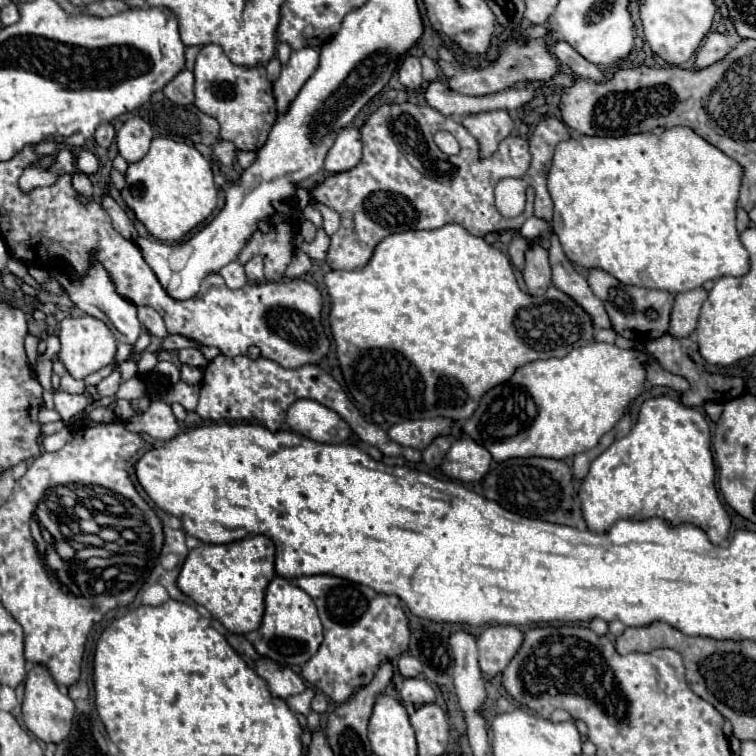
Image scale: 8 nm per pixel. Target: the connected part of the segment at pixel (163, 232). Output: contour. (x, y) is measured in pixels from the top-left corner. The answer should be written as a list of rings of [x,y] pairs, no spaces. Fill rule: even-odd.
[[[153,138],[147,156],[129,164],[125,180],[127,186],[121,190],[121,198],[147,232],[161,242],[181,240],[217,208],[217,190],[209,162],[193,146],[171,138]]]

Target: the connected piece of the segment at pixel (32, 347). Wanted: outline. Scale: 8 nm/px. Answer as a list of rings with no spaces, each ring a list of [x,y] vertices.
[[[29,334],[29,336],[25,338],[25,350],[27,350],[29,366],[31,366],[31,370],[35,370],[35,358],[37,358],[37,336]]]

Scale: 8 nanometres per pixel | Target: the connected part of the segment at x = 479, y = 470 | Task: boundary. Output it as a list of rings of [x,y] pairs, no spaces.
[[[457,438],[445,454],[439,470],[453,480],[475,482],[487,474],[489,464],[491,454],[483,446],[477,446],[471,438]]]

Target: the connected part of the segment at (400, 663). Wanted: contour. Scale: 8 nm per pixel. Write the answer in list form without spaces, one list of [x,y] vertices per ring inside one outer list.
[[[403,654],[399,660],[397,660],[397,674],[401,676],[401,678],[415,678],[415,676],[419,676],[423,672],[423,664],[417,660],[417,658],[413,658],[413,656],[409,656],[409,654]]]

